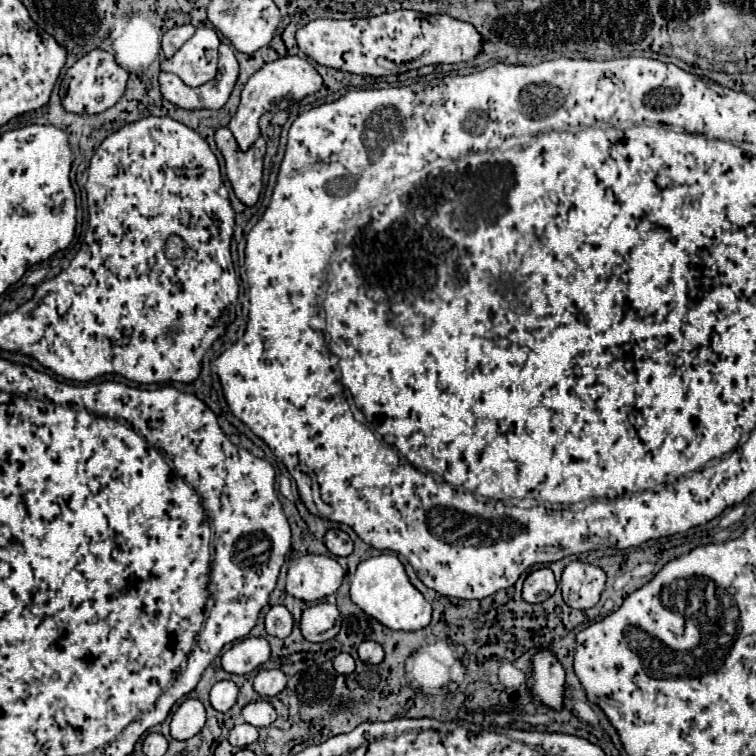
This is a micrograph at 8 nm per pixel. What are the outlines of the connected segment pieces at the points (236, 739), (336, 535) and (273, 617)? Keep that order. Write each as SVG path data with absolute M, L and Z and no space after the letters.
M246 722L242 724L236 724L232 730L230 730L230 744L236 746L236 748L246 748L250 746L252 742L258 740L258 730Z
M328 530L324 536L324 544L326 548L334 554L334 556L350 556L352 554L352 540L346 532L342 530Z
M272 606L266 612L266 632L276 638L286 638L292 632L294 618L286 606Z

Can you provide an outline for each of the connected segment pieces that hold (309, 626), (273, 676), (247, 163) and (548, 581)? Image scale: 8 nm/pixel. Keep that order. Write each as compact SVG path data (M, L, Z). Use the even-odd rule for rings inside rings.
M324 602L310 606L302 612L300 620L302 636L308 642L326 642L340 632L340 612L334 604Z
M260 670L254 678L254 690L262 698L270 698L280 694L286 688L286 676L280 670Z
M220 128L214 134L216 146L226 160L226 176L234 194L246 204L254 206L262 190L262 160L266 142L260 136L248 150L240 150L234 134L228 128Z
M540 568L528 574L522 588L522 598L526 602L544 602L556 592L556 578L550 568Z

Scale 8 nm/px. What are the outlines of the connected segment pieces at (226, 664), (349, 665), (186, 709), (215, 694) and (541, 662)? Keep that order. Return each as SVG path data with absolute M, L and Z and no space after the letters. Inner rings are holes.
M244 638L222 654L222 668L230 674L248 674L270 658L270 646L264 638Z
M338 654L336 658L334 658L334 670L338 672L338 674L344 674L344 676L348 676L348 674L352 674L354 672L354 658L350 656L350 654Z
M188 698L182 702L182 706L174 712L170 722L170 734L176 740L188 740L196 736L206 724L206 712L200 700Z
M232 680L216 682L210 690L210 704L218 712L228 712L234 706L236 696L238 696L238 688Z
M542 646L532 656L532 696L536 696L546 708L564 708L564 684L566 672L550 646Z

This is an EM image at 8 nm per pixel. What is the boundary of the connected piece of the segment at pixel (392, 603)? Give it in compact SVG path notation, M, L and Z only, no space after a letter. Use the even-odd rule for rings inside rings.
M380 554L380 556L360 562L356 568L356 574L350 582L350 598L368 616L376 618L382 626L392 628L392 630L416 632L416 630L426 628L432 620L432 606L410 584L402 562L394 554Z

